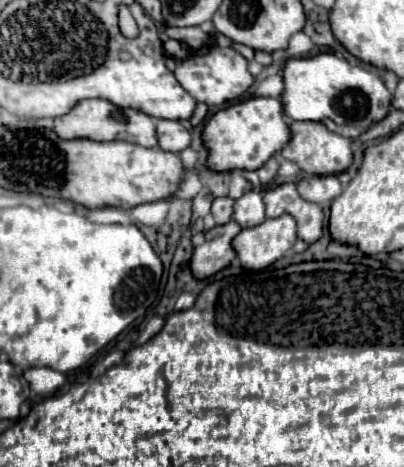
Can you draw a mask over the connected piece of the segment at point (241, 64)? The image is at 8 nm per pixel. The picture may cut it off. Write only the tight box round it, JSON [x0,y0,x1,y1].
[174,46,254,106]

